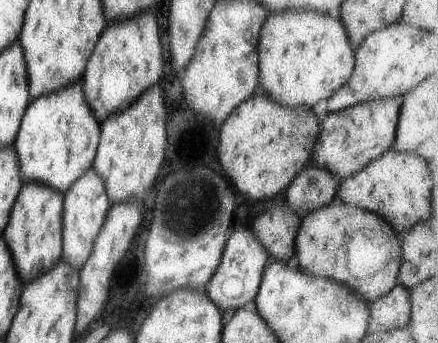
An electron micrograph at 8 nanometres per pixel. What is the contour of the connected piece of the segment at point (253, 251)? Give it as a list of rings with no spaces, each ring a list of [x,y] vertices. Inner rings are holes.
[[[240,226],[234,229],[232,236],[228,238],[218,268],[212,274],[212,278],[206,283],[206,296],[220,308],[222,312],[222,324],[224,325],[236,310],[244,307],[244,304],[252,301],[258,294],[262,274],[267,263],[270,262],[266,248],[256,240],[251,228]]]

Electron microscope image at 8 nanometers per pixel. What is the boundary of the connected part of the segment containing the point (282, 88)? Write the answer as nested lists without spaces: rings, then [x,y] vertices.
[[[288,8],[286,12],[274,12],[265,19],[258,38],[259,91],[266,93],[272,100],[282,106],[314,106],[320,100],[328,100],[332,94],[342,88],[352,76],[354,70],[355,50],[350,44],[346,28],[337,14],[322,14],[314,10]]]

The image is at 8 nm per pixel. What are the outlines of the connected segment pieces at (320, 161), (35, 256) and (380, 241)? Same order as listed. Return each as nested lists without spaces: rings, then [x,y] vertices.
[[[402,96],[377,98],[350,106],[340,112],[331,112],[322,120],[320,132],[310,156],[310,164],[334,172],[340,180],[362,170],[368,162],[376,160],[394,144],[394,134],[400,118]]]
[[[40,182],[22,183],[22,188],[10,212],[8,224],[2,234],[12,252],[16,272],[22,280],[22,288],[28,282],[32,282],[36,276],[50,270],[61,257],[64,196],[62,192]]]
[[[336,195],[330,204],[302,216],[295,240],[298,270],[316,278],[345,284],[370,306],[399,284],[400,241],[401,235],[384,218],[363,208],[344,204]]]

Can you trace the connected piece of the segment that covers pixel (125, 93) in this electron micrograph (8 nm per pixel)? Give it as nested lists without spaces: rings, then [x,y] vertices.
[[[146,10],[106,25],[88,59],[82,81],[84,98],[100,124],[114,112],[124,112],[164,76],[164,48],[156,14]]]

